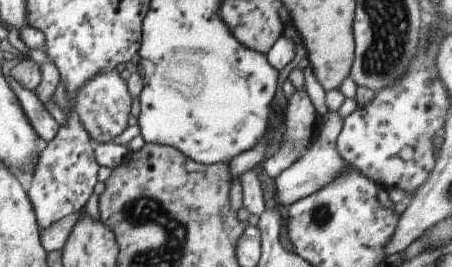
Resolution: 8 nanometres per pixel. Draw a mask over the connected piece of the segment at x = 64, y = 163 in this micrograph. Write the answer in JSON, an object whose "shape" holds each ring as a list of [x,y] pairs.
{"shape":[[[73,111],[66,117],[67,125],[60,126],[55,138],[39,153],[38,167],[25,182],[29,185],[27,195],[33,203],[40,230],[47,230],[66,216],[83,211],[98,182],[100,166],[94,157],[96,144]]]}

